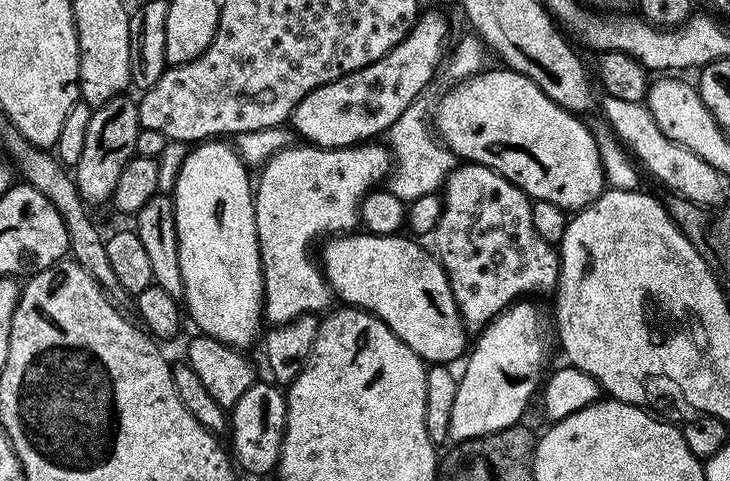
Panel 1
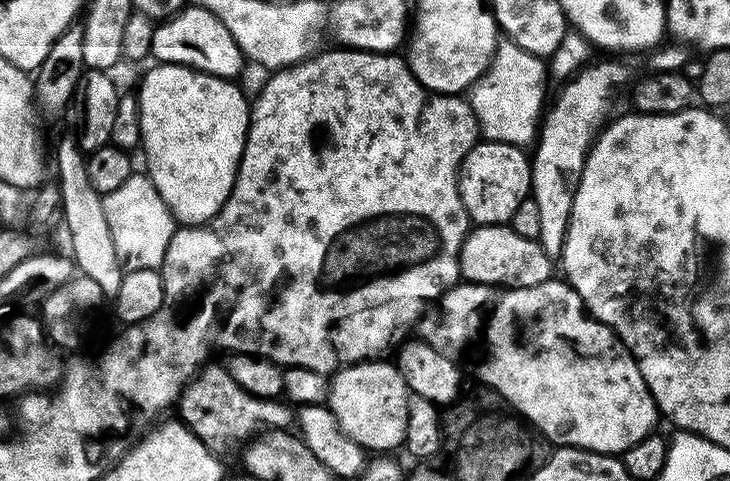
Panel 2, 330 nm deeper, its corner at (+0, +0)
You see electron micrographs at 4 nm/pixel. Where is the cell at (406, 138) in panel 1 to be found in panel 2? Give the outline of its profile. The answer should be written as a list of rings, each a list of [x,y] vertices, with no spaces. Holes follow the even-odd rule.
[[[501,39],[488,66],[462,93],[476,119],[478,136],[486,144],[505,144],[520,148],[536,132],[540,107],[544,104],[544,83],[549,82],[545,61],[512,40]]]

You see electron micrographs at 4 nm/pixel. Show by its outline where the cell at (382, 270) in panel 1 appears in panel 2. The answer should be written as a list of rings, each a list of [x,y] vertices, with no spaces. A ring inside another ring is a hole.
[[[451,279],[441,285],[440,291],[429,307],[428,315],[422,330],[422,340],[431,351],[450,354],[462,366],[473,372],[485,389],[495,390],[499,395],[505,396],[514,407],[519,410],[536,427],[549,436],[557,445],[582,444],[586,448],[603,448],[606,452],[620,452],[631,449],[649,430],[658,423],[656,411],[661,411],[662,404],[658,399],[658,389],[650,375],[650,369],[645,357],[619,331],[607,330],[603,319],[587,303],[583,304],[574,293],[568,292],[560,282],[537,282],[522,288],[501,288],[499,284],[475,284],[473,280]]]

